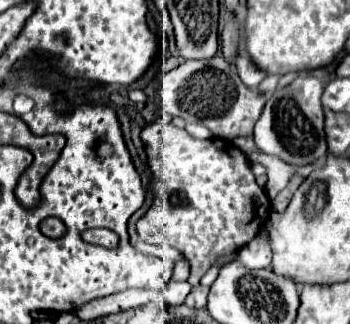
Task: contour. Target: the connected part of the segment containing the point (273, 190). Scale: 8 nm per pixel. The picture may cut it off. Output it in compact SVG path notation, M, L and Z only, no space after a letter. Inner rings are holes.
M252 154L250 160L260 162L266 166L268 170L268 182L266 182L266 194L270 198L276 198L280 190L284 190L288 186L288 180L292 178L296 166L290 166L286 162L282 162L280 158L268 156L268 154Z

